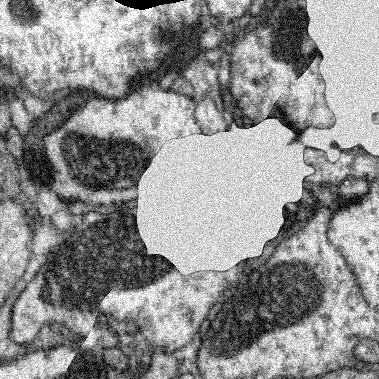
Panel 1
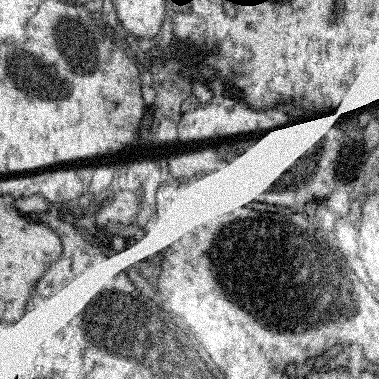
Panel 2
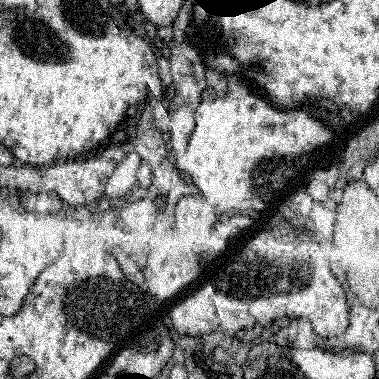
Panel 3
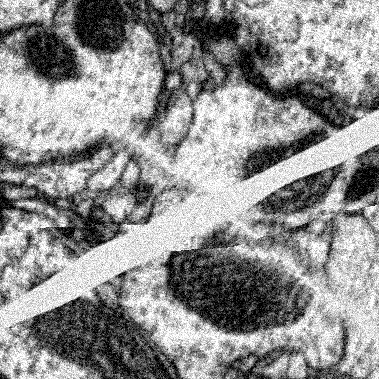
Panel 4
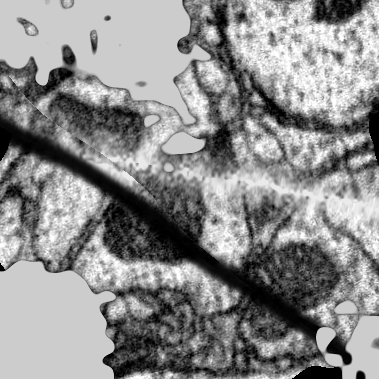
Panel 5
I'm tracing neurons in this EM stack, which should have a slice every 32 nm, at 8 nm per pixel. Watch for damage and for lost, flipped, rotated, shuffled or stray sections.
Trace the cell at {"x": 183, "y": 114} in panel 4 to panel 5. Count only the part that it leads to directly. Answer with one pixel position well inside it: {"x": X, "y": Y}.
{"x": 214, "y": 78}

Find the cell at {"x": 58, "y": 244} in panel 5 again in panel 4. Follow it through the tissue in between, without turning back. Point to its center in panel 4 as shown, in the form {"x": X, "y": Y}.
{"x": 356, "y": 265}

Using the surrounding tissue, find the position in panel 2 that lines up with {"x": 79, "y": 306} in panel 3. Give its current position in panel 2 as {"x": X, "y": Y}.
{"x": 95, "y": 323}

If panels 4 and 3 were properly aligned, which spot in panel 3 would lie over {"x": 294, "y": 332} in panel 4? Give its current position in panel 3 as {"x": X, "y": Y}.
{"x": 299, "y": 303}

